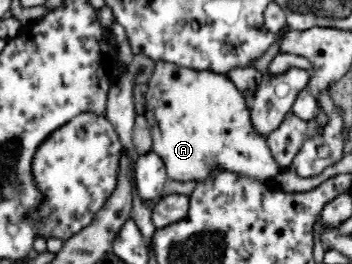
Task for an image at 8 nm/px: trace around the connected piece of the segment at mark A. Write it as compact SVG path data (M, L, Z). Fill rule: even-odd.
M159 61L154 63L148 86L149 90L144 95L146 101L143 117L152 135L152 151L163 160L168 179L181 183L195 181L198 184L215 172L227 171L264 182L279 173L279 166L267 146L266 137L259 136L252 128L249 105L227 75L210 69L191 69Z

